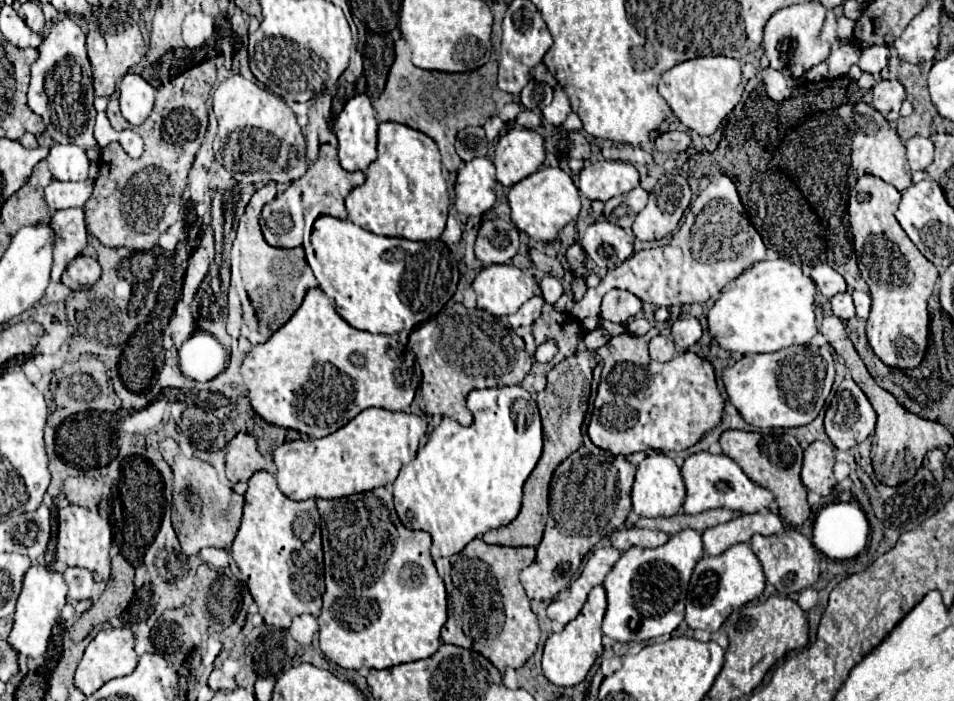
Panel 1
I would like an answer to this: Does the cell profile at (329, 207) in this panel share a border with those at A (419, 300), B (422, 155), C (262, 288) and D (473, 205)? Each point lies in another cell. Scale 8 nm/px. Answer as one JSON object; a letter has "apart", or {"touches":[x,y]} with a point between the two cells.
{"A":{"touches":[313,245]},"B":{"touches":[350,191]},"C":{"touches":[291,248]},"D":"apart"}

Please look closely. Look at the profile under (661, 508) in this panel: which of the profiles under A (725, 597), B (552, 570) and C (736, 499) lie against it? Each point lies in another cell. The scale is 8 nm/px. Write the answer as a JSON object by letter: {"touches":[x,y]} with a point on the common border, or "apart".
{"A":"apart","B":{"touches":[631,490]},"C":{"touches":[685,488]}}

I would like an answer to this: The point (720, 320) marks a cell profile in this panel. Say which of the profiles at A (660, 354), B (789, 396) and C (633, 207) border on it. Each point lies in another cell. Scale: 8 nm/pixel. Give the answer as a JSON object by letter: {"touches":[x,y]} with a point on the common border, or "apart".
{"A":"apart","B":{"touches":[774,351]},"C":"apart"}

